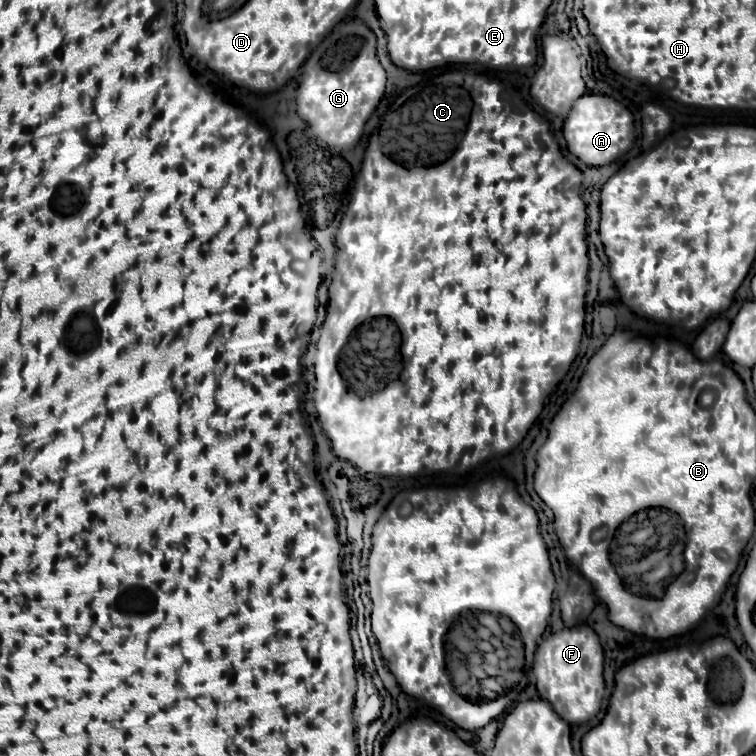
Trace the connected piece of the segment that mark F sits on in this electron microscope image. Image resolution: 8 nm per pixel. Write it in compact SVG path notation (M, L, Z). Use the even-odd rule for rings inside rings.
M577 625L551 633L541 641L535 653L533 673L541 699L549 701L555 713L567 723L585 723L601 709L605 681L603 681L603 649L597 633L589 625Z

